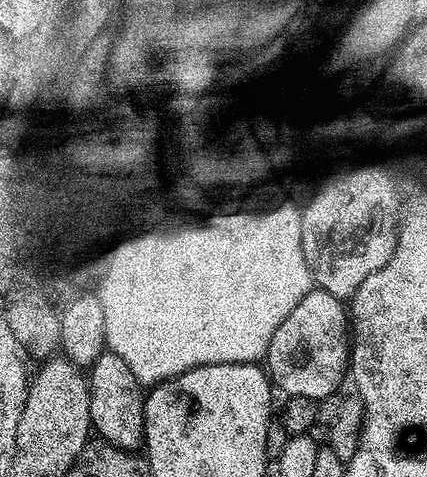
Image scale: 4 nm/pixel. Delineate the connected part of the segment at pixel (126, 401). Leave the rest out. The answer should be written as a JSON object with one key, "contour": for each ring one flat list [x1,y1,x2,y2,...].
{"contour":[[111,352,100,354,98,360,93,362,90,367,87,381,90,396,91,429,96,434,100,433,97,435,103,441,114,444,118,448,133,452,139,451,144,440,144,396,146,390,136,379,134,372,130,372,126,360,122,360,122,356]]}

